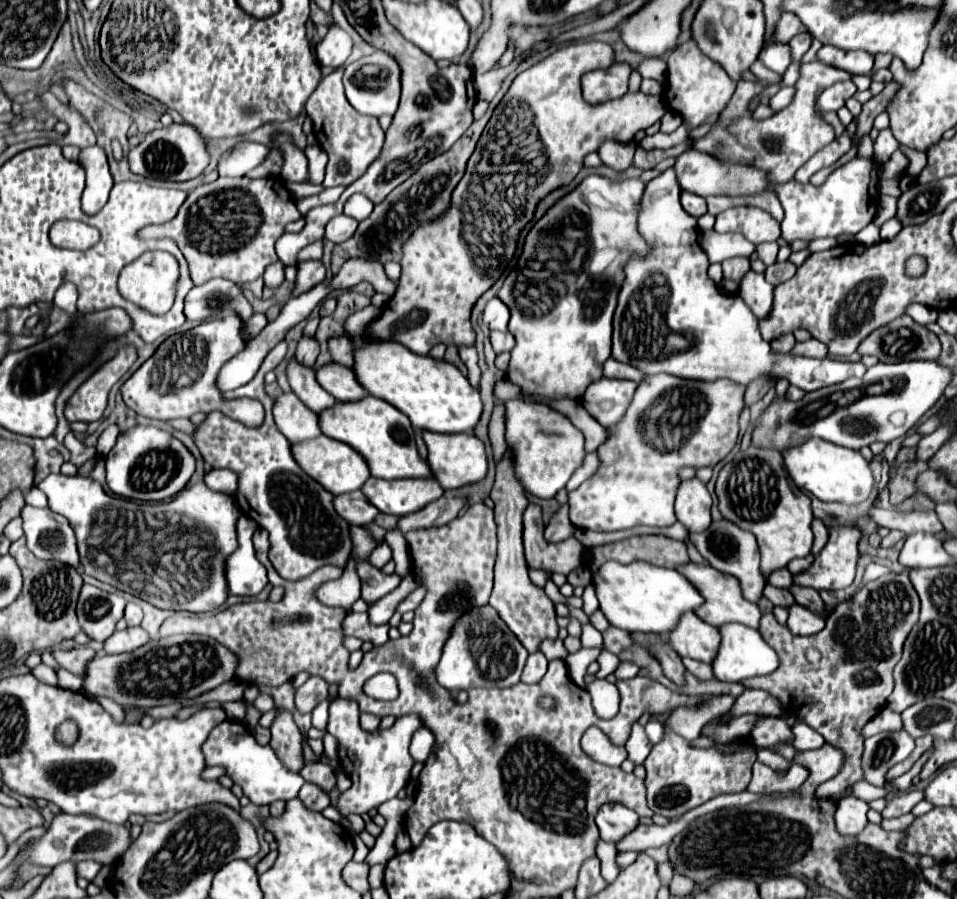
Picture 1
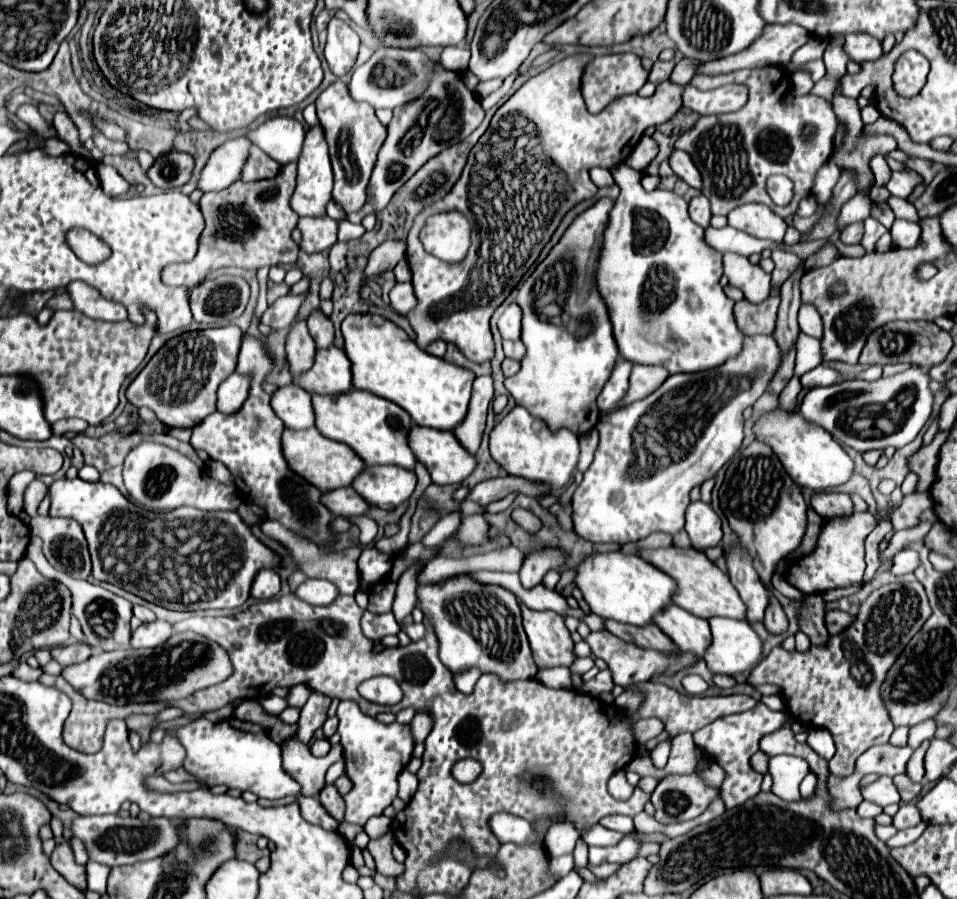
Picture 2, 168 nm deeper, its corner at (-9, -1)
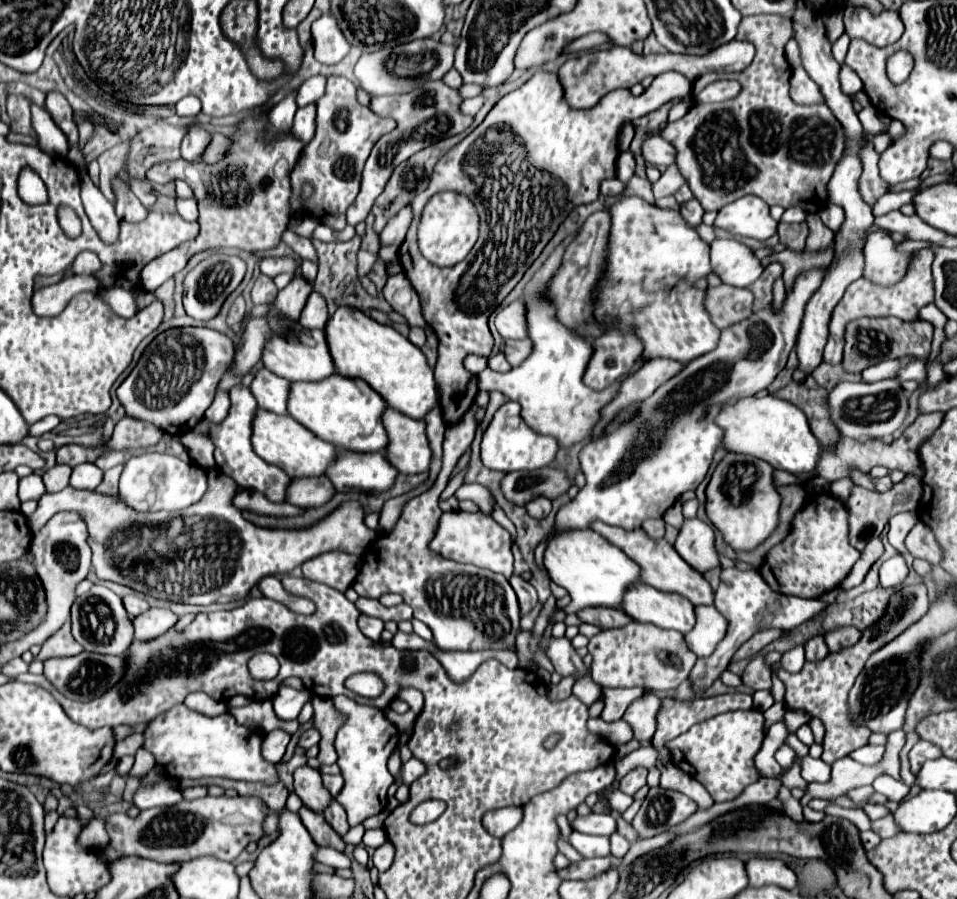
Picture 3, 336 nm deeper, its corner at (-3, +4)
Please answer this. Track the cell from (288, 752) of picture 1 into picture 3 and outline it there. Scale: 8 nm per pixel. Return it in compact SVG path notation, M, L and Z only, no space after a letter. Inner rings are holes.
M303 765L303 767L297 767L295 773L293 773L293 779L295 779L295 793L299 795L299 799L313 811L321 813L329 801L333 799L331 793L323 787L321 783L321 773L309 765Z

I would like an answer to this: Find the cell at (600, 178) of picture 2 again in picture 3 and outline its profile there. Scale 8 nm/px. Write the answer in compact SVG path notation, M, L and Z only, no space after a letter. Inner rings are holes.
M605 179L603 183L601 183L601 193L603 195L617 195L617 193L621 193L623 191L623 183L619 181L619 179Z

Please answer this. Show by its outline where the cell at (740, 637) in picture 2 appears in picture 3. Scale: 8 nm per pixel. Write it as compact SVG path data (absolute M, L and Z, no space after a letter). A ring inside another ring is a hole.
M713 605L695 607L695 615L697 625L685 635L685 641L697 657L709 657L715 651L717 643L721 643L721 639L727 635L729 623Z

